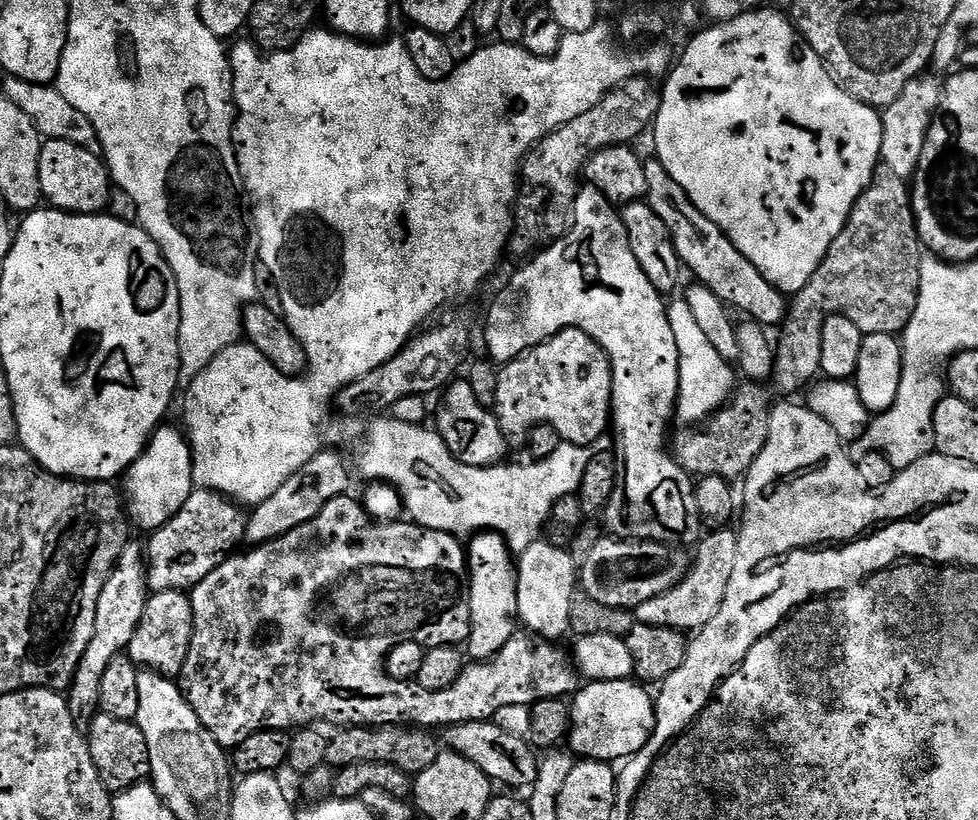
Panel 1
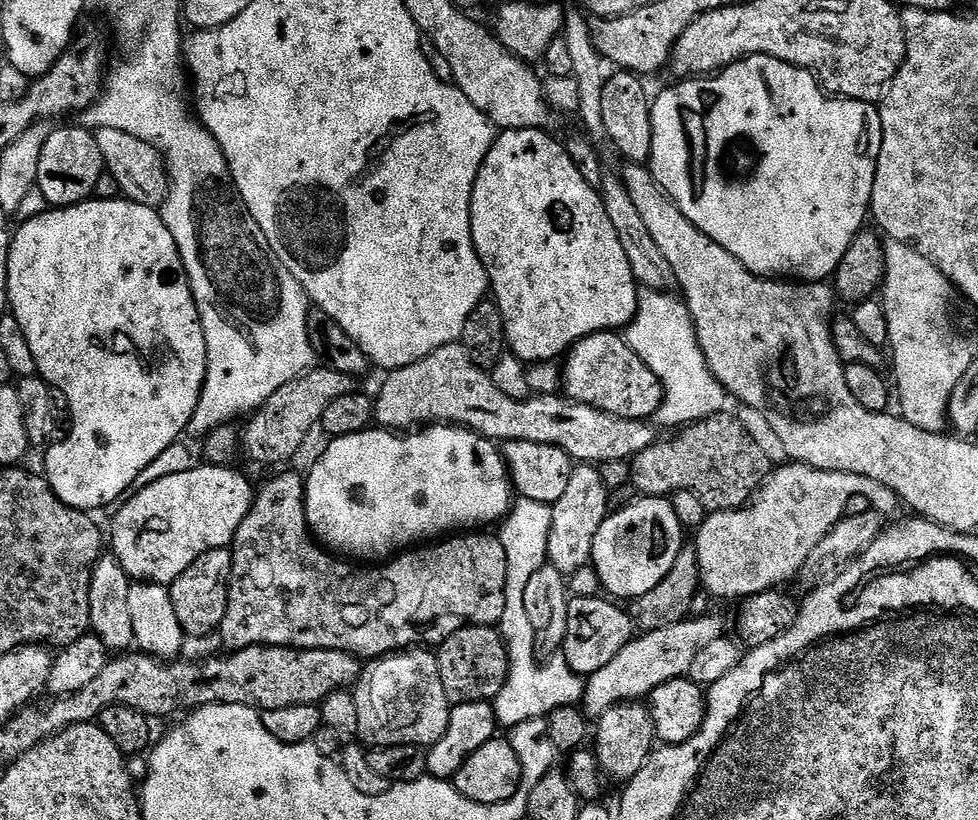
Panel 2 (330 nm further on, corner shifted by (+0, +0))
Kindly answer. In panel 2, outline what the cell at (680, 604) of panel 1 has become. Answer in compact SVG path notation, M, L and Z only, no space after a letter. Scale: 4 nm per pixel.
M795 462L777 467L760 485L760 491L744 507L711 513L702 527L695 529L694 547L703 591L705 593L708 591L710 595L717 596L720 600L739 601L741 598L756 596L760 592L776 590L784 586L784 583L811 556L813 558L819 545L827 538L828 532L843 520L846 502L849 502L854 495L866 498L869 509L876 511L881 518L896 516L900 508L902 509L898 494L890 490L890 486L882 486L882 482L874 482L874 478L849 472L827 472Z

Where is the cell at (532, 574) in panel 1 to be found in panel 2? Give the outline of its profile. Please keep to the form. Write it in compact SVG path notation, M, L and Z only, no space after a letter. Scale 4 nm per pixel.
M580 462L573 467L570 482L566 485L566 494L562 494L562 498L558 498L558 502L551 505L548 563L554 565L558 571L571 574L580 568L589 567L594 550L594 534L598 534L602 522L610 515L608 496L610 490L602 482L597 465Z

